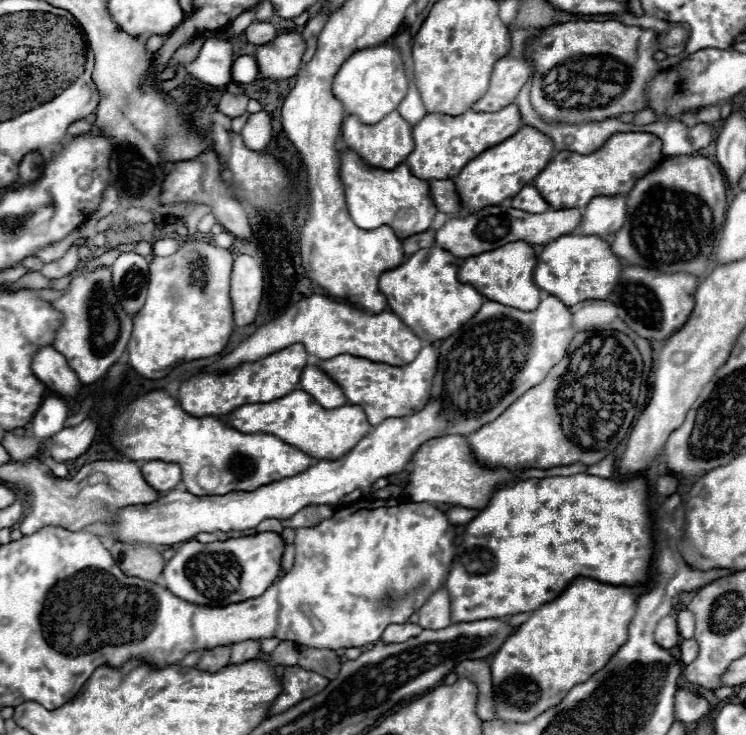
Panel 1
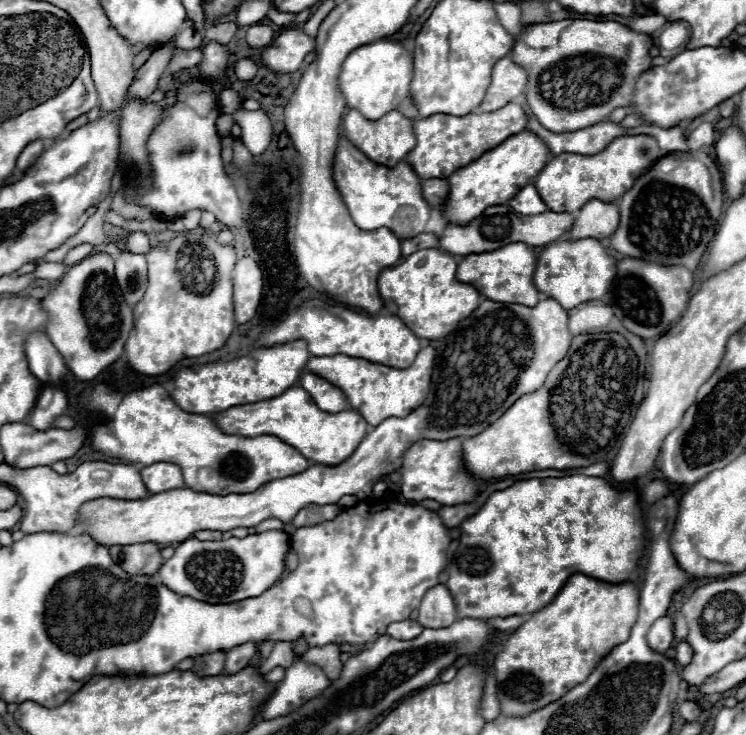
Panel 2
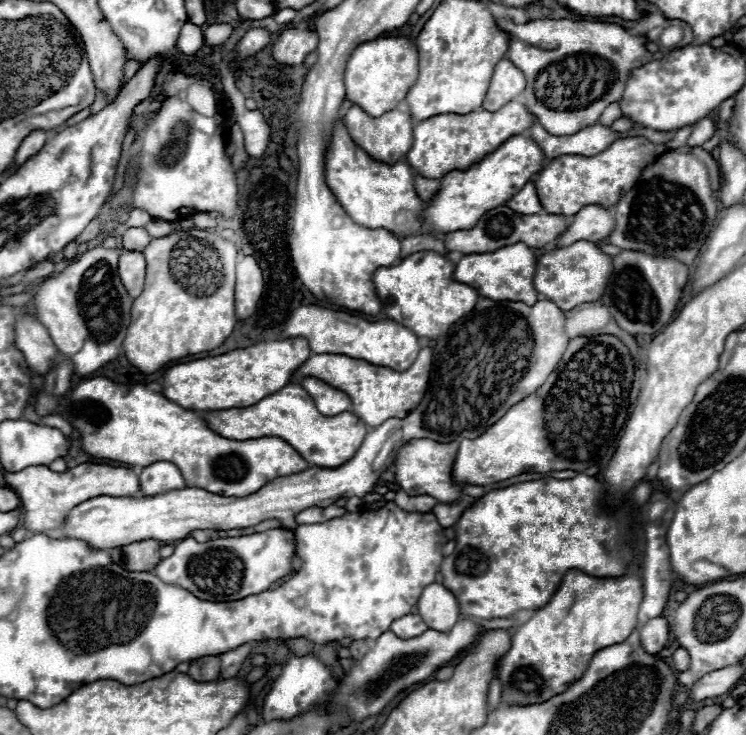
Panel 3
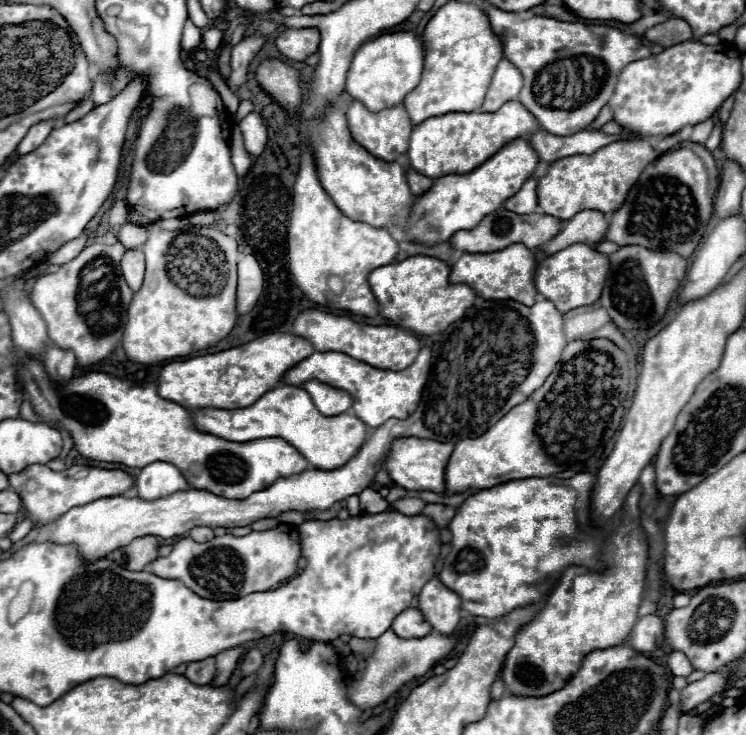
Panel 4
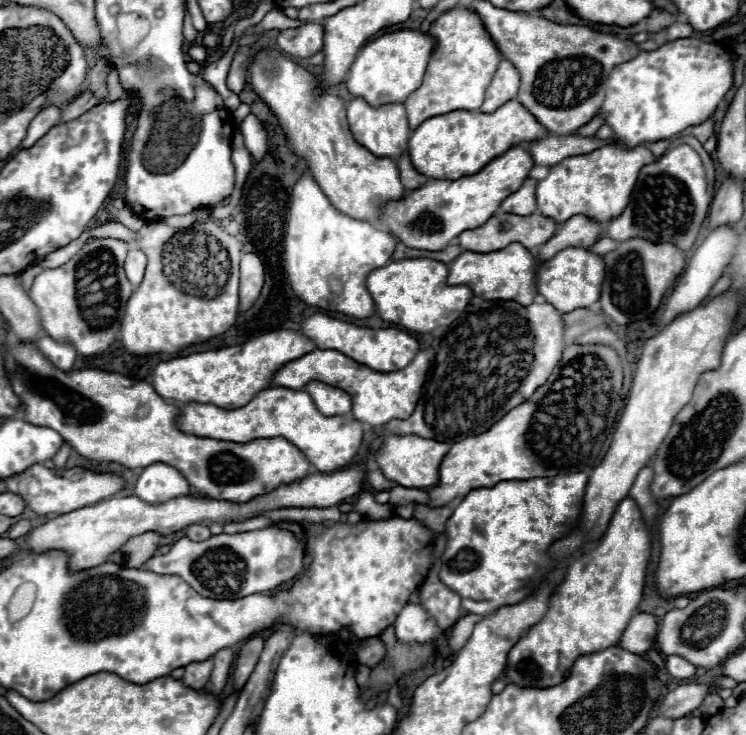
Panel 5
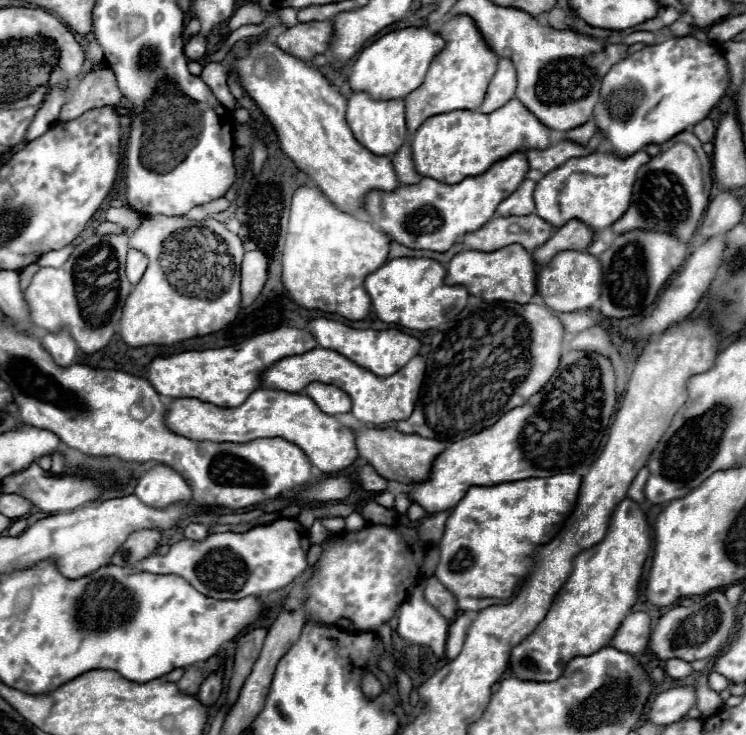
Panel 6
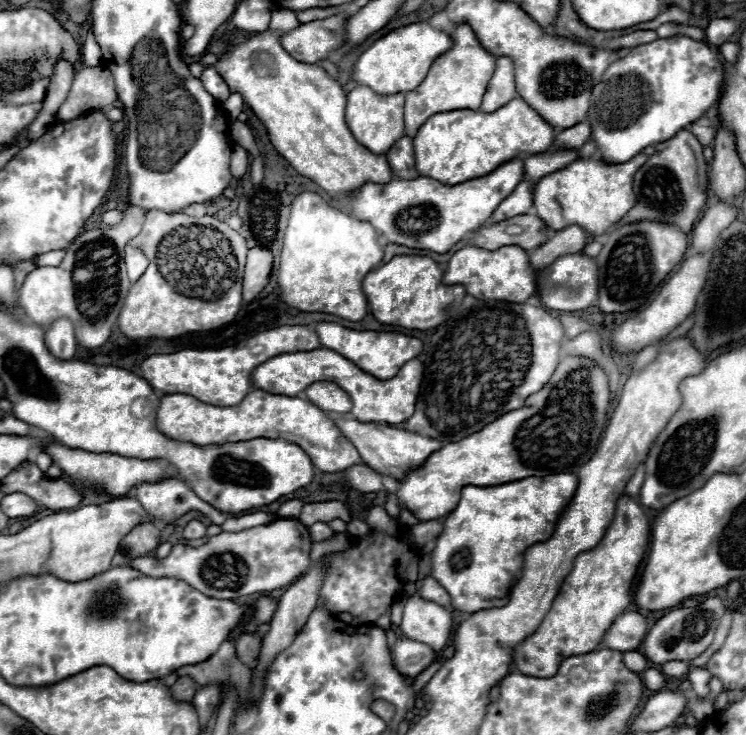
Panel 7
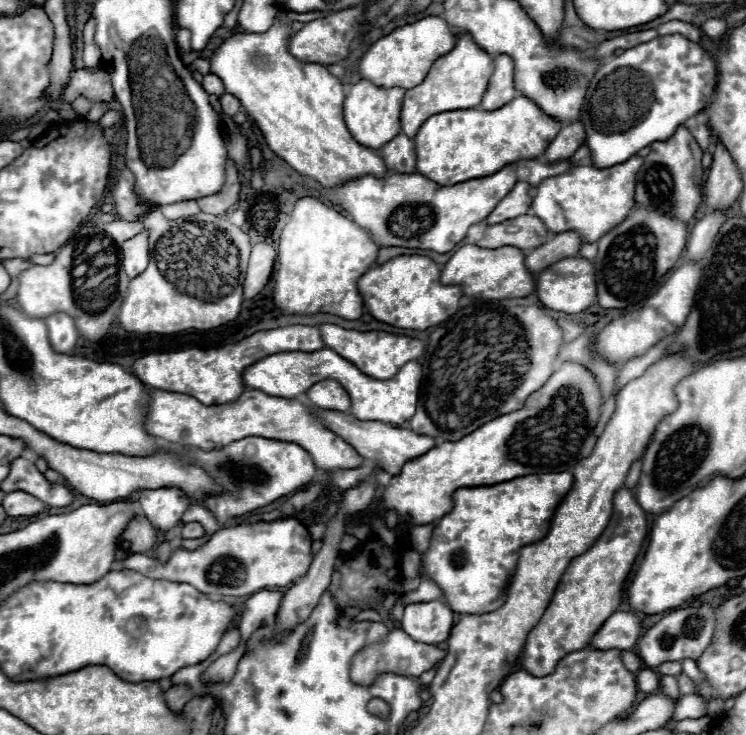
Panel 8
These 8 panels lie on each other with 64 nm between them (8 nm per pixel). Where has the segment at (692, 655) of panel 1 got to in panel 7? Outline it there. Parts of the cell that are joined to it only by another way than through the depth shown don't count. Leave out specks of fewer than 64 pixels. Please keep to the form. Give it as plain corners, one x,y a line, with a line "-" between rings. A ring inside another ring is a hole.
670,660
670,664
662,664
662,674
666,674
666,676
680,678
686,672
688,672
688,664
682,660

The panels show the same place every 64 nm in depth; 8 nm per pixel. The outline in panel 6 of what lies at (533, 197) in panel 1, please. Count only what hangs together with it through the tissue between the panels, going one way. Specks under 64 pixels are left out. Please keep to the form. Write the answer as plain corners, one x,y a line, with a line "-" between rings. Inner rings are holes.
524,180
514,194
510,194
506,200
500,202
496,216
528,216
536,212
536,204
532,198
536,182

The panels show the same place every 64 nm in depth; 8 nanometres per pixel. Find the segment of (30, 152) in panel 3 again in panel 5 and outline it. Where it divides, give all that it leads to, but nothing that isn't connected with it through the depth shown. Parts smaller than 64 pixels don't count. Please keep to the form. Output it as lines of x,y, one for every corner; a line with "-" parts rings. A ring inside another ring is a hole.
48,106
46,110
42,110
34,120
32,124
28,126
28,132
26,132
26,138
22,140
22,146
20,148
30,148
34,146
52,126
56,126
60,122
60,110
54,108
54,106

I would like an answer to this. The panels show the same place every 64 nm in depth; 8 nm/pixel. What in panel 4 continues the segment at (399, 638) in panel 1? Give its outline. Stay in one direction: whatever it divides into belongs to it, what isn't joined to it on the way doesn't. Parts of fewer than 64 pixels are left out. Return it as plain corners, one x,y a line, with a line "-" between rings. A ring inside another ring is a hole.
408,608
406,612
402,612
394,624
390,626
400,638
410,640
410,638
422,638
426,634
432,632
432,626
424,620
422,612
418,608

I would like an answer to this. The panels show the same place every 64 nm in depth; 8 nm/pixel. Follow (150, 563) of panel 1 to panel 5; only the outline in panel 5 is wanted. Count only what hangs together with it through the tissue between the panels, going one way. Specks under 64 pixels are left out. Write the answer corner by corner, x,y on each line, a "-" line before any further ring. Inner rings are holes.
144,532
140,536
130,538
118,552
110,556
114,564
120,564
122,568
140,568
146,560
150,560
160,546
160,534
156,532

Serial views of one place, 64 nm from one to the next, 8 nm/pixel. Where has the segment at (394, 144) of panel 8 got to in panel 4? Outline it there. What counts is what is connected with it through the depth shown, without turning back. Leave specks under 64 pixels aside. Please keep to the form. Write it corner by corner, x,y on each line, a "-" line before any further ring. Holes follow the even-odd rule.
406,166
406,176
408,176
408,186
410,186
410,190
412,190
414,196
422,196
422,194
428,192
428,190
432,188
432,184
434,184
432,178
426,178
426,176
418,174
418,172
416,172
414,168
410,168
410,166

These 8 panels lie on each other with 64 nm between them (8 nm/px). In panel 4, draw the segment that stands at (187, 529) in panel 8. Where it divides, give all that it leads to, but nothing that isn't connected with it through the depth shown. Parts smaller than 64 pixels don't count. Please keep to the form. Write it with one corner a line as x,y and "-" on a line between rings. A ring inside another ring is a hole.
200,526
200,528
192,528
188,532
188,536
196,542
206,542
206,540
212,540
214,538
214,530
212,528
206,528
206,526

